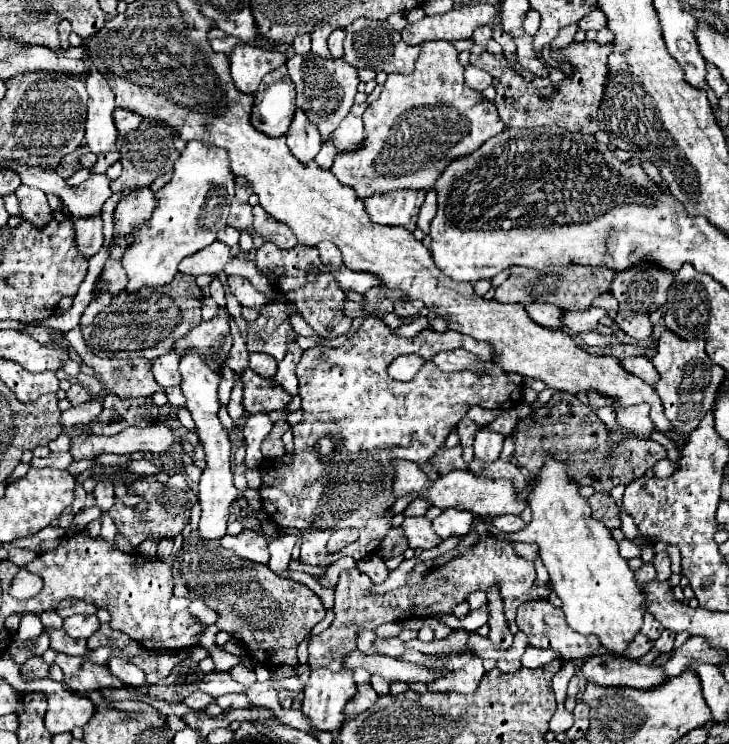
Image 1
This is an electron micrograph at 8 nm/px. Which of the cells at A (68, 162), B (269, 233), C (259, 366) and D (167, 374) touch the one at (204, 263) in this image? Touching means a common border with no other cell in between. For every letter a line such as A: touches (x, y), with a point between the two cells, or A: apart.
A: apart
B: apart
C: apart
D: apart

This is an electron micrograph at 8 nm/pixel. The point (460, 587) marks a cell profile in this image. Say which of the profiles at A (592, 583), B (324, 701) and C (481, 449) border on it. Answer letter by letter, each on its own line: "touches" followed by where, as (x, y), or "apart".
A: touches (496, 536)
B: touches (328, 668)
C: apart

